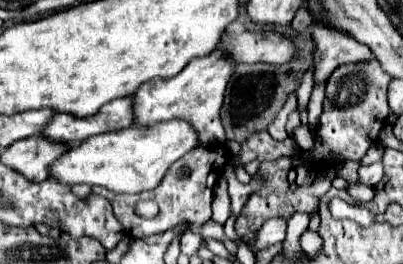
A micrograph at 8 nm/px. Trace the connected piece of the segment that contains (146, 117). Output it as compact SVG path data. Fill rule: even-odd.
M213 50L207 56L193 58L177 76L155 78L145 82L135 92L135 120L139 124L151 124L167 118L183 118L195 126L199 140L207 146L223 146L225 132L219 122L219 110L225 96L225 88L235 74L235 62L223 50Z

